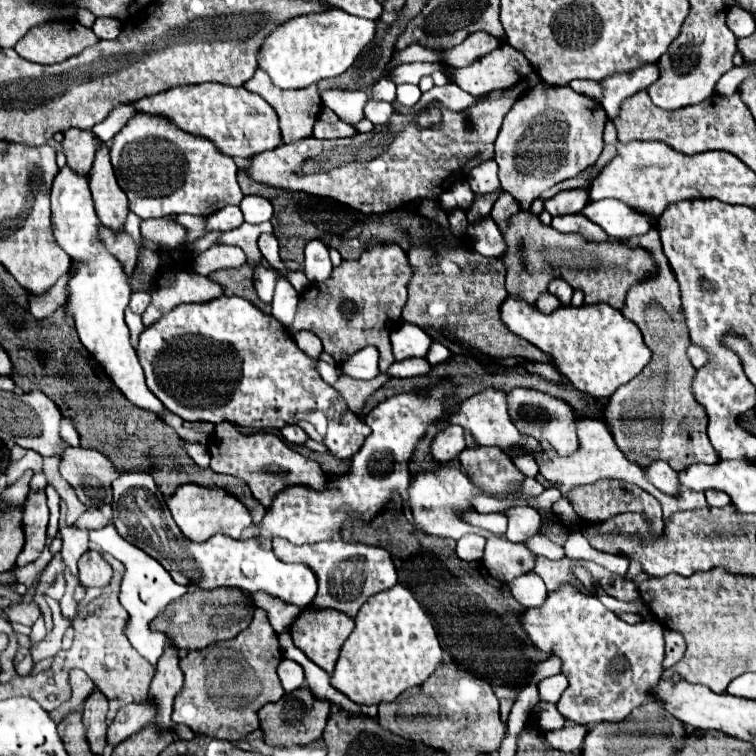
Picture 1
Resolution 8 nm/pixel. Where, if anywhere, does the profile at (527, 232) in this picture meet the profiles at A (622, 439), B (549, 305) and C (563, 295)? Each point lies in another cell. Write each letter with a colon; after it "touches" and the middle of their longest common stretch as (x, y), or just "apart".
A: touches (646, 275)
B: touches (539, 296)
C: touches (563, 279)

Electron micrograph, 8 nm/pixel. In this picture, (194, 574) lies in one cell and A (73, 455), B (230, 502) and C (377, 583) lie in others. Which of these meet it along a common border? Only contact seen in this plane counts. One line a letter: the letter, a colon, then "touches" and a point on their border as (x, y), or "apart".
A: touches (111, 488)
B: touches (187, 538)
C: touches (305, 565)

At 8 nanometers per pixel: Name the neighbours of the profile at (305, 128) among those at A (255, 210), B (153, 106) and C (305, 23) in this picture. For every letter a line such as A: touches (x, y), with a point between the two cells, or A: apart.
A: apart
B: touches (269, 105)
C: touches (282, 87)

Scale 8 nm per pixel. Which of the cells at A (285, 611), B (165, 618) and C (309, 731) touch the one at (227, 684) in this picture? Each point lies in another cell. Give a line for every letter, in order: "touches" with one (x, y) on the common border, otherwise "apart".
A: touches (268, 620)
B: touches (226, 639)
C: touches (264, 705)

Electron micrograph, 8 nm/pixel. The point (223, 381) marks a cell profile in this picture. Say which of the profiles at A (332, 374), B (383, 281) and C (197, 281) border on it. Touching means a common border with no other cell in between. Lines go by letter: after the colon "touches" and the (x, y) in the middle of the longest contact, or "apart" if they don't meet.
A: touches (320, 375)
B: touches (289, 332)
C: touches (184, 303)

